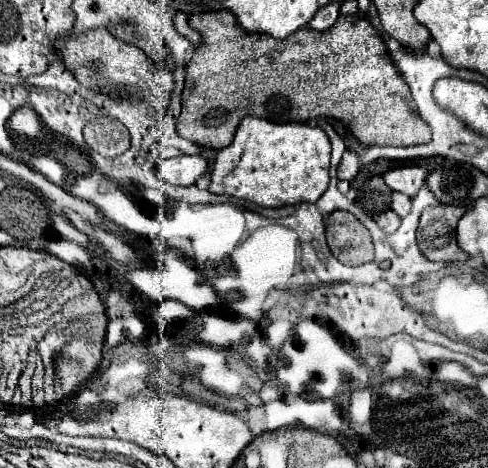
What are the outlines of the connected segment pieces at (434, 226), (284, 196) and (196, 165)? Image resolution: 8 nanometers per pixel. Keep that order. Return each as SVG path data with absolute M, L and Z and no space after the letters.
M433 206L425 208L419 218L417 244L423 256L431 262L455 262L469 260L469 256L459 250L455 240L457 220L465 214L459 206Z
M247 116L233 142L219 150L211 170L209 192L243 198L263 208L317 202L329 184L329 158L331 144L321 128L303 122L275 124Z
M177 156L169 160L161 160L157 164L157 174L163 182L177 186L191 186L195 180L207 170L207 160L201 156Z

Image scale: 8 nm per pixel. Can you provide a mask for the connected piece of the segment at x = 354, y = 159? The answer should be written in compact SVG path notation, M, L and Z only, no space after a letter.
M347 150L341 158L337 176L339 176L339 180L353 180L357 176L357 172L359 172L359 156L355 152Z

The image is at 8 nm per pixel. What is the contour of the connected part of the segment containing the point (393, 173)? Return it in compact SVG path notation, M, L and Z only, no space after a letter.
M409 166L409 168L395 168L383 174L385 184L395 190L395 192L403 192L407 196L415 196L419 192L419 188L425 184L427 178L427 170L425 168L417 168L417 166Z

